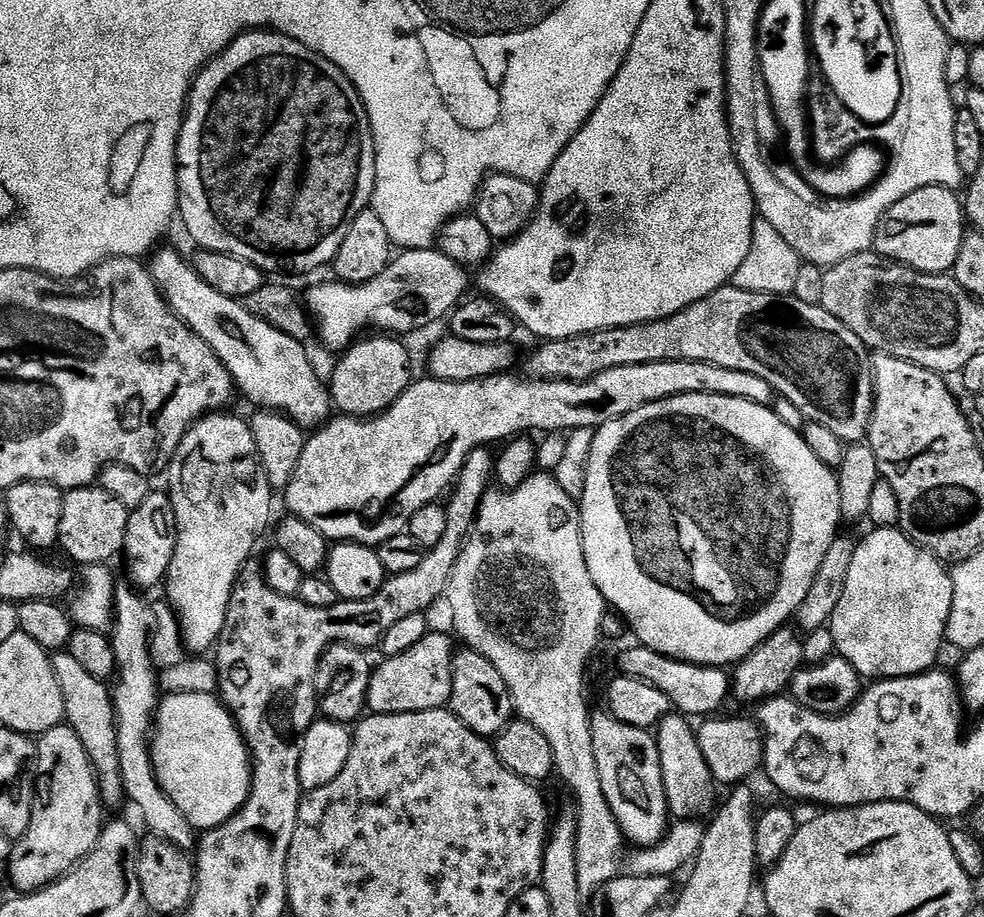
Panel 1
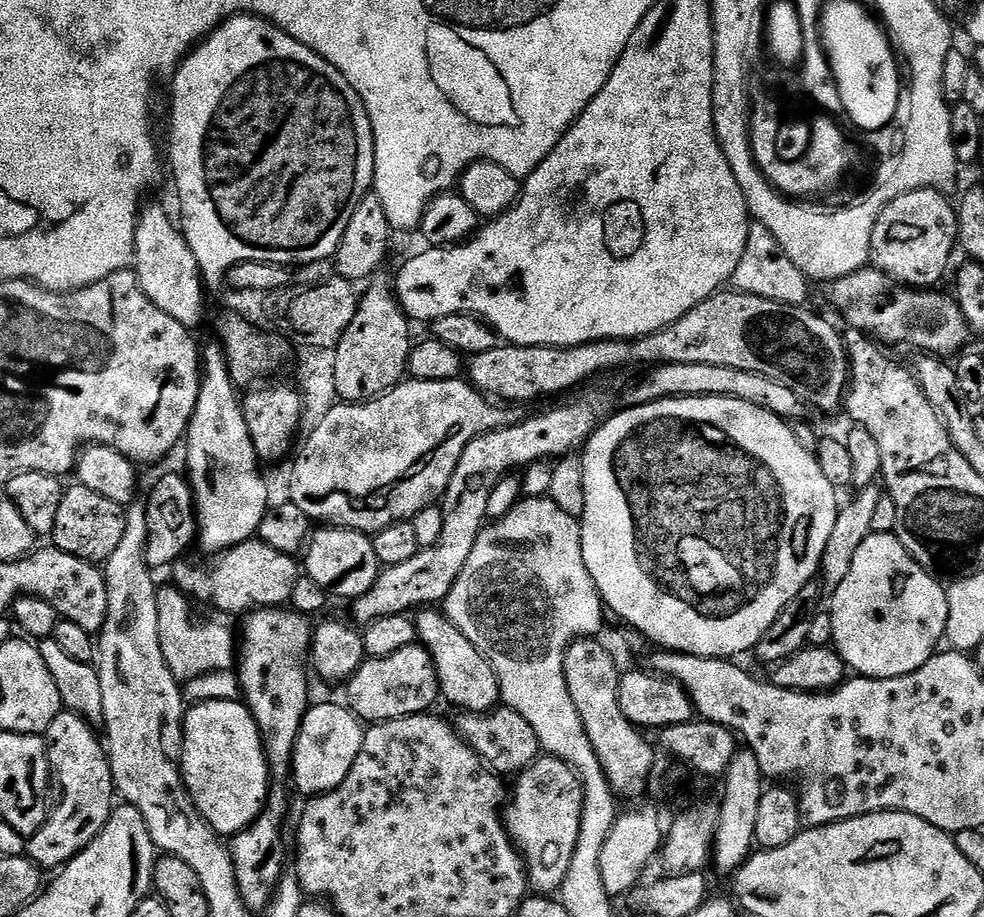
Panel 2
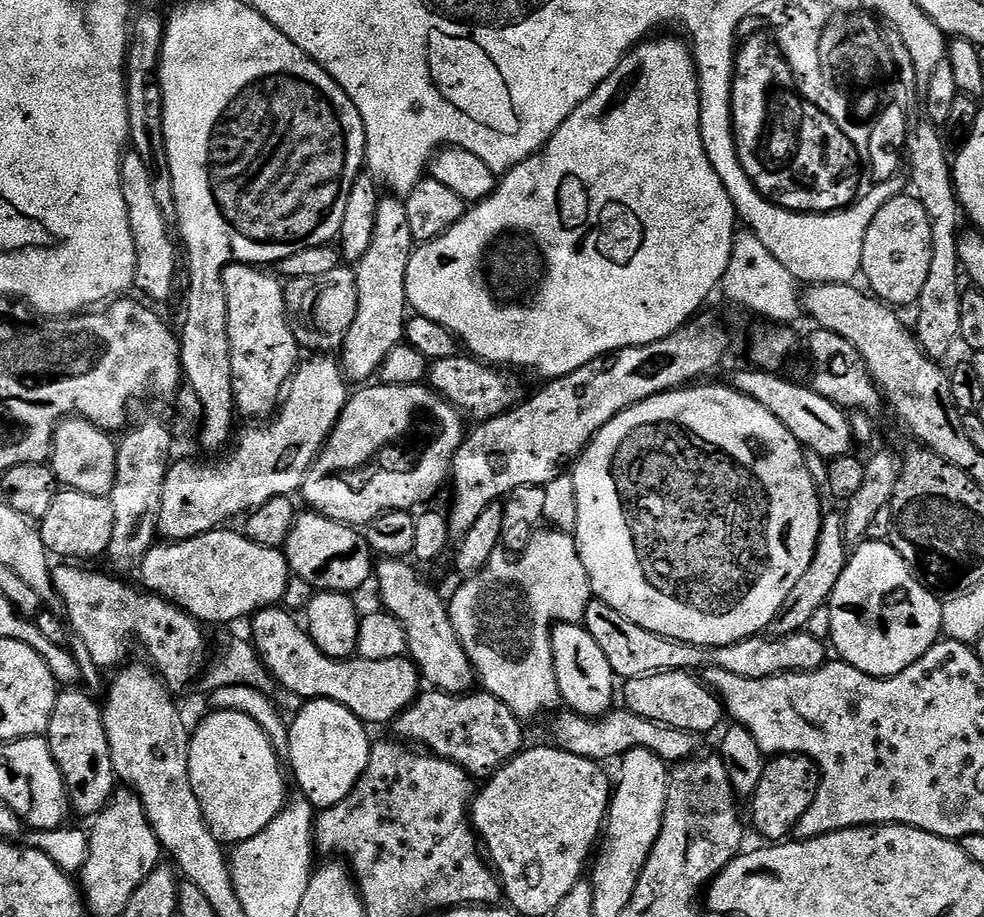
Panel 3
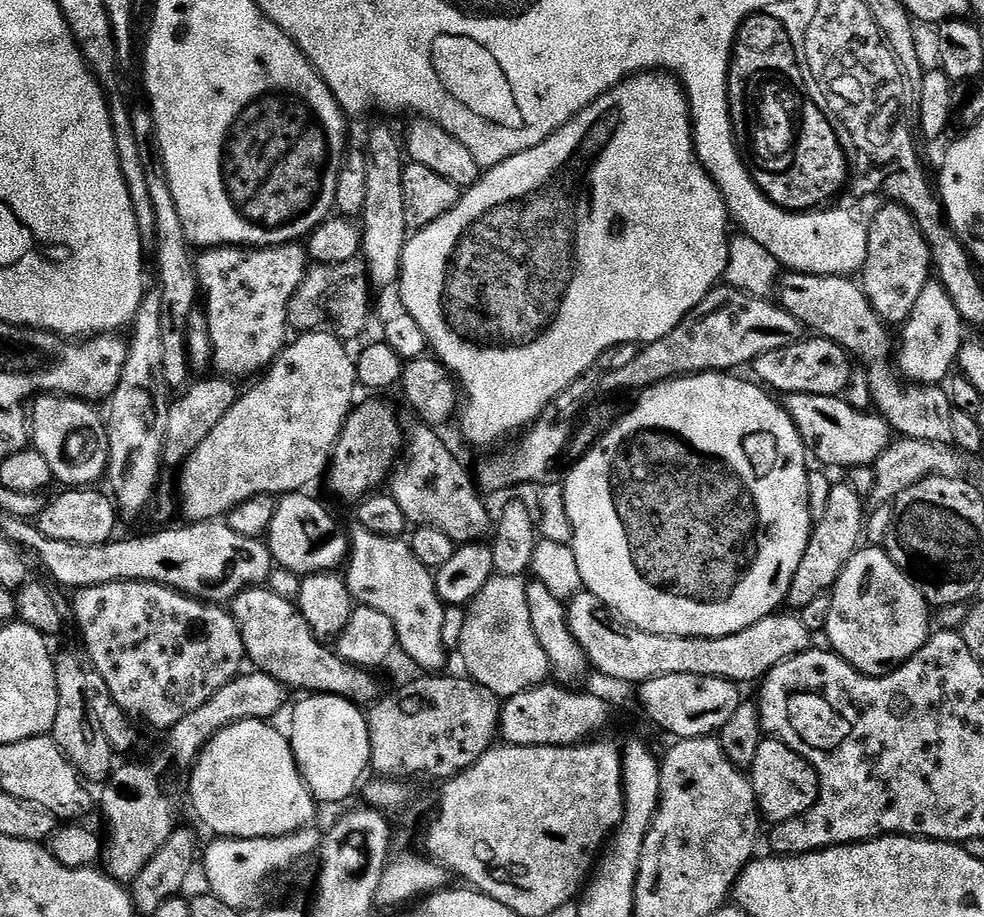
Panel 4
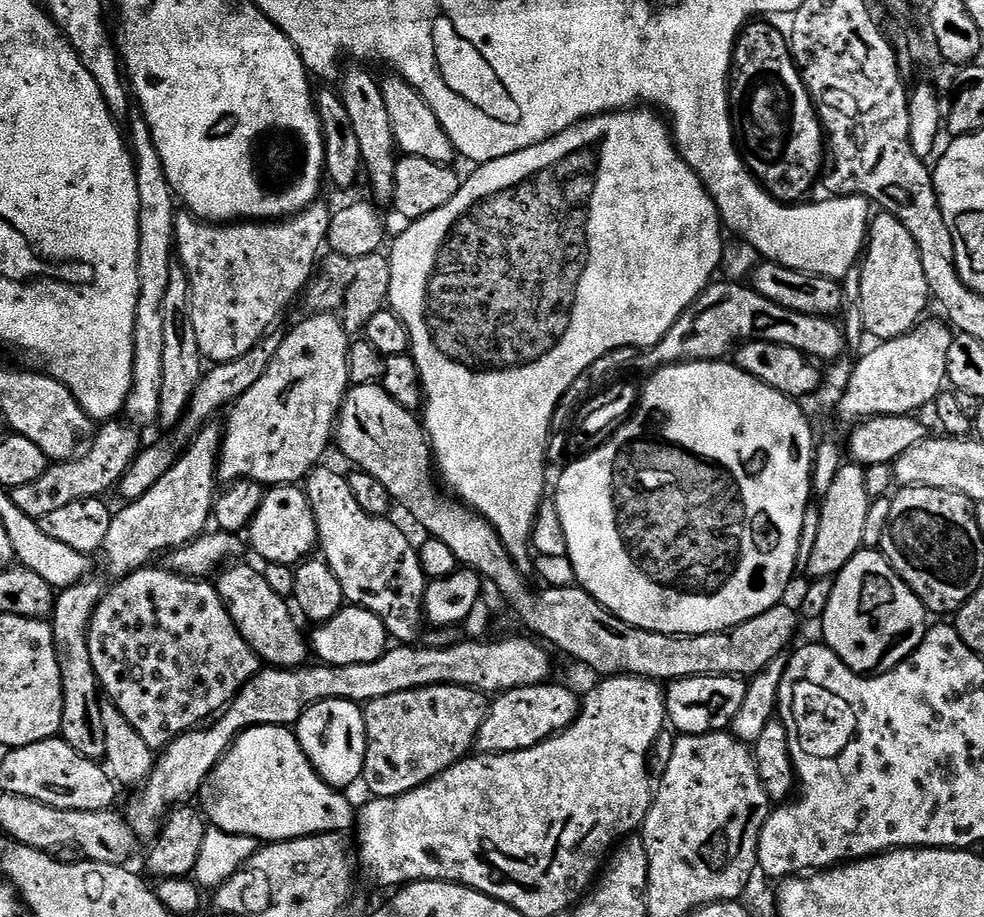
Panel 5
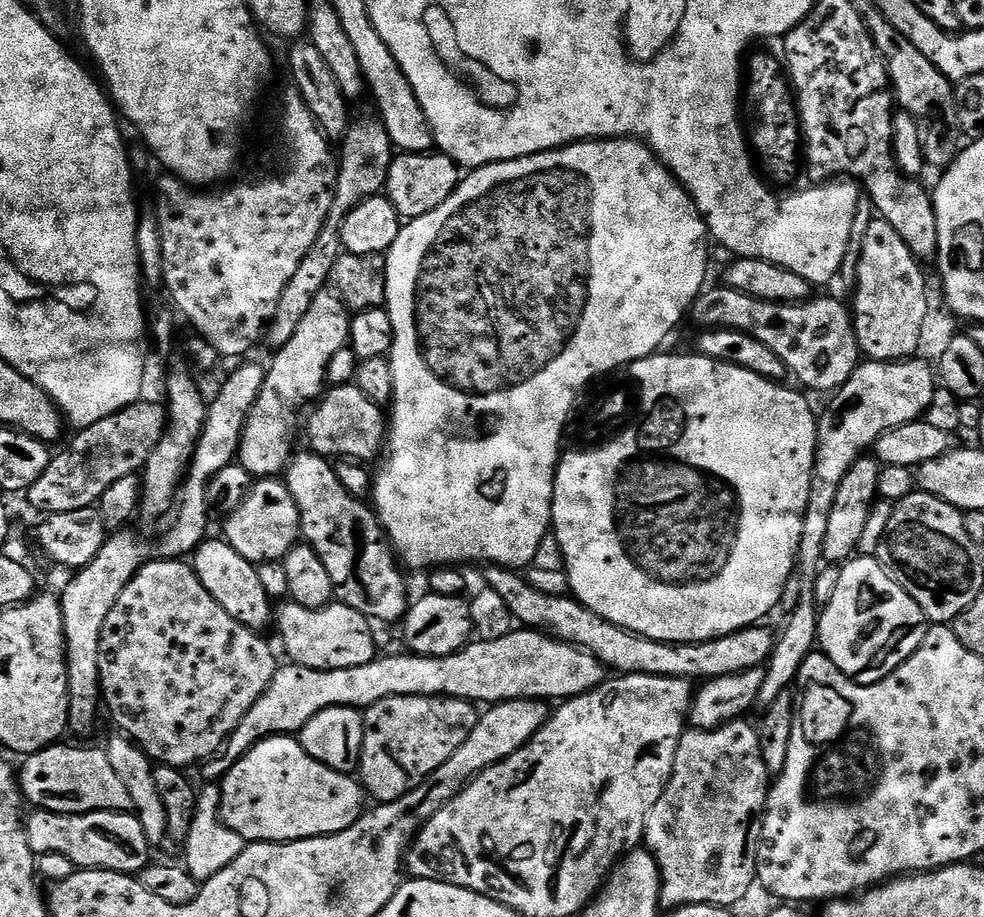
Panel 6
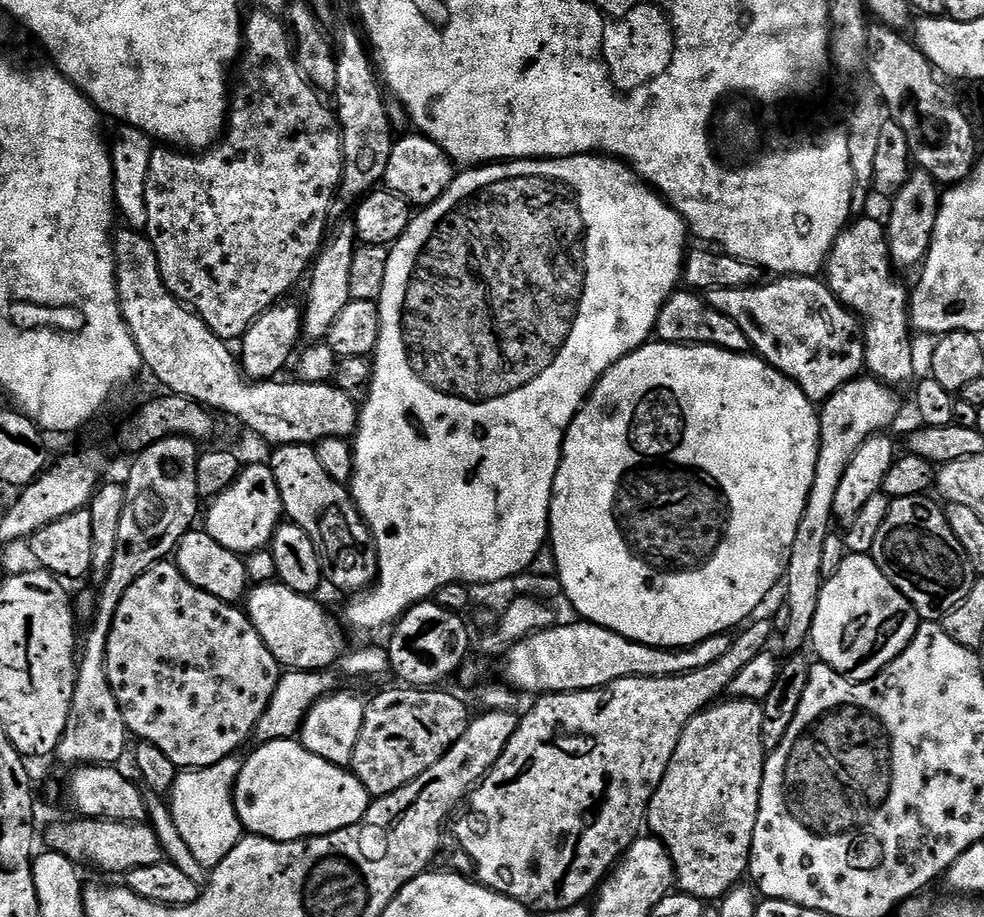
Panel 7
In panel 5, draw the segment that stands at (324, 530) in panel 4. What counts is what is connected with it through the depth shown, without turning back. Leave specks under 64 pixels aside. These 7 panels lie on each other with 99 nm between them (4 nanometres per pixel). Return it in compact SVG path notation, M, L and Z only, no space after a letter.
M272 486L265 491L264 501L258 514L248 527L246 540L261 556L261 561L269 564L299 565L309 559L318 548L318 530L314 510L308 496L300 486Z

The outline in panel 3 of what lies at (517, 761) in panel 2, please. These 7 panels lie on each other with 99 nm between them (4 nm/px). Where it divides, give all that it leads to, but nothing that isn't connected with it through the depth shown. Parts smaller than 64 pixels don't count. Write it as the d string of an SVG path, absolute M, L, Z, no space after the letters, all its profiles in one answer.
M483 690L466 692L463 696L421 691L414 703L394 721L397 737L462 766L462 770L480 782L487 781L525 747L523 727L520 717L506 706L506 702Z

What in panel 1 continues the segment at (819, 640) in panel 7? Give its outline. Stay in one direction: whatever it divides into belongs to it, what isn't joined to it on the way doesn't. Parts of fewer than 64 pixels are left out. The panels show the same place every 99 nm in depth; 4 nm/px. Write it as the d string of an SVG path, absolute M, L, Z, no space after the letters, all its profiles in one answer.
M899 527L876 528L856 545L850 574L846 574L846 590L842 590L842 602L838 602L838 610L834 610L830 621L836 651L864 678L895 680L897 676L916 676L929 671L936 663L940 645L946 640L953 598L952 577L939 558L919 548Z

